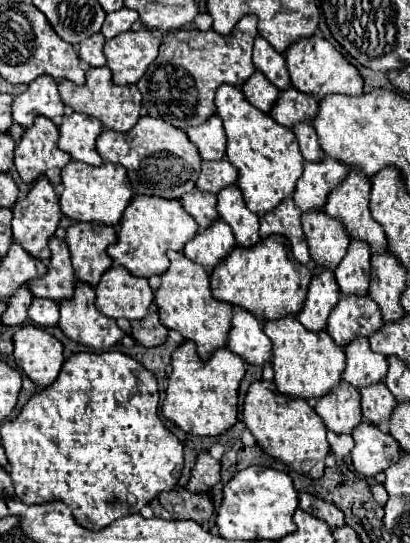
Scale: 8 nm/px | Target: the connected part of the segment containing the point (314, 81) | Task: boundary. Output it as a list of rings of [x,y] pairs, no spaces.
[[[312,36],[294,42],[286,52],[286,66],[290,72],[290,82],[298,92],[312,94],[316,100],[322,100],[328,94],[346,94],[360,96],[364,94],[364,82],[358,70],[324,38]]]

